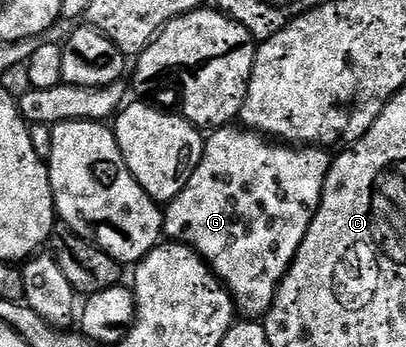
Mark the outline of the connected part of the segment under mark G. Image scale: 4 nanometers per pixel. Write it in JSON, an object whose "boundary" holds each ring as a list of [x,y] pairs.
{"boundary":[[[238,124],[229,126],[219,126],[205,139],[202,155],[200,156],[200,164],[196,164],[196,172],[192,172],[192,180],[188,180],[188,184],[180,192],[180,196],[176,196],[171,202],[165,203],[164,213],[162,216],[162,232],[163,235],[171,242],[178,242],[181,246],[193,246],[196,253],[206,261],[206,265],[213,270],[219,282],[229,290],[230,295],[234,298],[234,305],[239,311],[242,310],[247,319],[258,320],[270,311],[270,305],[274,302],[274,297],[278,291],[282,278],[290,270],[292,260],[296,256],[296,252],[300,248],[300,244],[304,240],[304,236],[308,232],[308,228],[312,224],[314,214],[318,210],[318,205],[322,199],[324,192],[324,184],[326,177],[330,171],[332,161],[331,155],[322,148],[295,148],[290,144],[279,144],[277,141],[271,140],[256,130],[247,130]]]}

